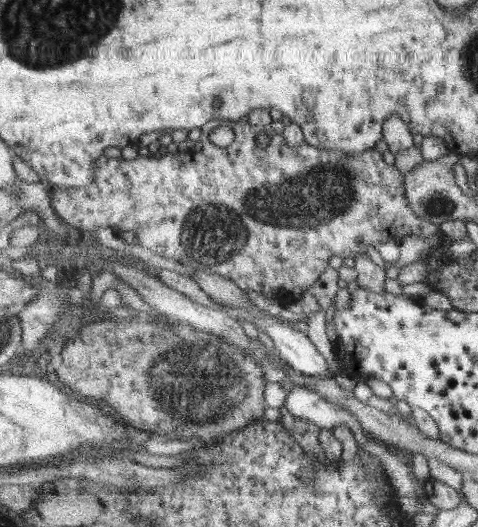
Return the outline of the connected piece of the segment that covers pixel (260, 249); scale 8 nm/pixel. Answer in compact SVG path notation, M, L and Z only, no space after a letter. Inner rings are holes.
M210 120L202 126L202 147L198 152L184 152L182 154L164 155L162 160L152 160L150 156L125 160L124 158L108 158L102 155L95 165L96 180L92 185L86 187L68 187L68 188L51 188L52 206L57 217L76 228L85 235L97 229L112 228L117 233L121 231L134 231L136 238L141 246L149 248L164 258L175 259L183 265L192 267L194 270L206 271L224 276L238 285L243 291L256 291L262 293L268 298L272 297L275 301L286 304L301 299L301 295L314 286L322 274L329 268L328 260L332 256L351 258L354 261L360 256L368 256L368 247L374 247L376 242L386 240L394 240L399 243L403 236L414 235L420 238L429 239L434 234L444 231L445 226L422 219L418 214L414 213L414 209L410 208L410 201L406 200L406 182L405 176L393 164L384 162L382 153L374 148L365 150L358 154L353 152L340 152L330 148L318 148L312 144L304 142L298 147L288 146L284 141L284 136L276 134L269 125L252 125L249 123L242 124L240 121L228 120ZM228 126L234 133L234 140L226 147L218 147L210 142L210 131L212 127ZM260 132L267 133L271 142L264 148L256 147L256 136Z

